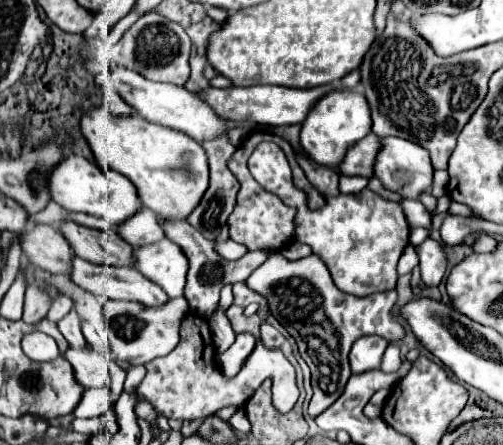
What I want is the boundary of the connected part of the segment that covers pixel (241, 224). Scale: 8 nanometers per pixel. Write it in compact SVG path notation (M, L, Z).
M253 131L251 135L247 135L247 143L241 143L237 147L237 151L233 153L233 157L229 159L229 169L231 173L237 177L237 181L241 183L241 189L239 189L239 195L237 195L237 205L233 209L233 215L229 217L229 237L237 243L243 243L247 249L251 251L281 251L283 247L287 247L291 241L293 241L293 233L295 233L295 209L289 209L281 203L281 199L275 195L275 193L269 193L265 191L255 179L253 175L249 173L247 169L247 159L249 155L253 153L253 149L261 143L261 141L273 141L277 143L285 153L289 153L289 163L291 163L291 169L293 169L293 183L295 187L301 187L307 197L309 197L309 209L319 209L325 205L325 197L315 189L311 187L311 183L307 183L307 175L303 175L303 169L299 167L297 159L295 159L295 153L291 149L291 145L273 135L273 133L263 133L263 131Z

